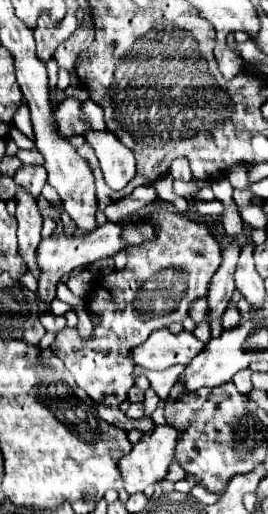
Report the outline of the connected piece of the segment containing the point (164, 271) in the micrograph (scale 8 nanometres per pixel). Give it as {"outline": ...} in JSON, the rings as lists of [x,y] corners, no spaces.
{"outline":[[[155,205],[153,211],[145,215],[133,215],[131,223],[141,223],[141,225],[151,225],[155,229],[155,237],[149,241],[143,241],[141,245],[129,245],[127,255],[129,261],[125,269],[113,271],[99,279],[87,295],[87,307],[93,315],[99,317],[99,323],[93,327],[93,335],[89,339],[83,339],[77,329],[63,329],[57,339],[51,345],[51,351],[55,355],[61,353],[65,359],[65,365],[75,373],[77,385],[95,401],[105,407],[119,405],[127,401],[127,391],[133,385],[133,359],[131,353],[135,345],[143,343],[151,329],[167,327],[173,321],[183,321],[189,313],[189,307],[195,299],[201,299],[207,295],[207,285],[211,283],[213,273],[221,265],[221,247],[215,241],[213,233],[205,229],[203,223],[187,219],[179,213],[169,211],[165,205]]]}

